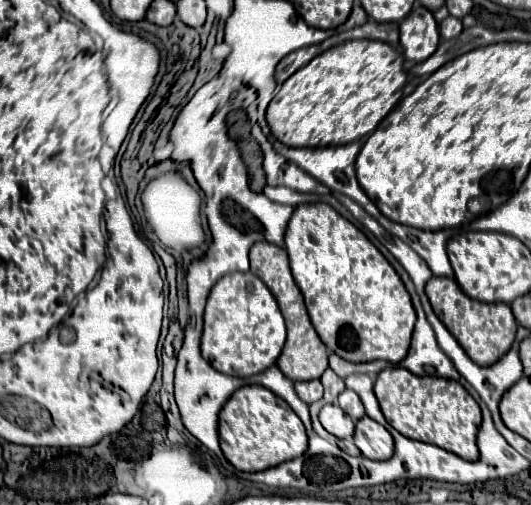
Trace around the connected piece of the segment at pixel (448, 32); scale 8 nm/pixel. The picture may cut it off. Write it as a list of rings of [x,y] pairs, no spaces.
[[[447,16],[447,18],[439,24],[439,34],[441,34],[443,40],[447,40],[447,38],[455,38],[461,30],[463,30],[461,20],[457,20],[457,18],[453,18],[453,16]]]

